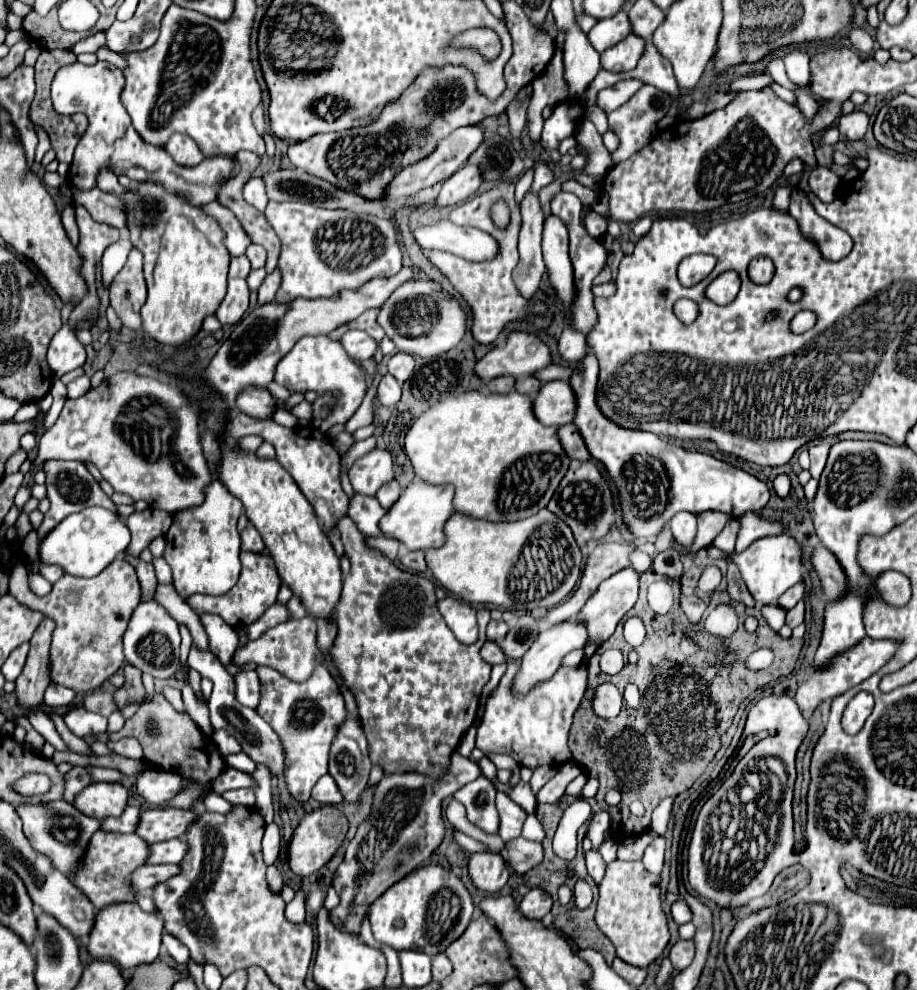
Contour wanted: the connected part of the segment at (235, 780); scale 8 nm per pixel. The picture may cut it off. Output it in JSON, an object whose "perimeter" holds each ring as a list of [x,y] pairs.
{"perimeter":[[[227,767],[227,771],[223,775],[219,775],[219,779],[215,781],[215,793],[223,793],[223,791],[229,791],[229,789],[241,789],[241,787],[249,787],[253,789],[255,781],[249,773],[243,773],[243,771],[237,771],[233,767]]]}

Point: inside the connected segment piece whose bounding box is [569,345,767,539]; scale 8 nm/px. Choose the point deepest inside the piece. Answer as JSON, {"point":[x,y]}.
{"point":[655,480]}

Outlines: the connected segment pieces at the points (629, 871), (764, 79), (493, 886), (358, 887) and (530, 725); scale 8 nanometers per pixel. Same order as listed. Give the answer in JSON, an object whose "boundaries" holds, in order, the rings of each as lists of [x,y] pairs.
{"boundaries":[[[[613,861],[607,865],[605,879],[599,885],[595,923],[613,943],[617,957],[633,967],[649,967],[669,943],[667,917],[661,907],[659,875],[649,873],[639,861]]],[[[761,73],[751,77],[745,77],[735,80],[730,85],[730,91],[733,93],[744,92],[748,90],[759,90],[773,82],[769,73]]],[[[473,853],[469,859],[469,877],[477,891],[485,895],[495,895],[505,887],[509,879],[509,869],[499,853]]],[[[455,753],[451,757],[449,773],[439,781],[433,781],[431,777],[419,773],[395,773],[385,775],[377,783],[371,813],[357,827],[357,833],[345,851],[343,863],[333,875],[333,887],[339,893],[341,901],[331,911],[331,921],[339,931],[359,935],[361,921],[367,917],[373,899],[377,899],[391,885],[407,877],[431,857],[445,835],[441,811],[443,799],[451,797],[455,791],[479,775],[481,769],[477,763]]],[[[511,661],[497,689],[487,701],[481,725],[477,727],[477,749],[483,753],[507,753],[519,765],[561,765],[571,761],[567,735],[573,713],[577,711],[587,689],[587,667],[559,667],[551,681],[539,683],[529,695],[511,695],[511,675],[517,673],[517,665]]]]}

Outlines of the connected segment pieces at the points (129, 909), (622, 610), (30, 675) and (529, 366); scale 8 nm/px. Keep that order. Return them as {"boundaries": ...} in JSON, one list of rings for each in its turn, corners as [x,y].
{"boundaries":[[[[117,903],[99,911],[95,927],[89,935],[89,953],[95,959],[109,959],[115,965],[129,969],[143,963],[153,963],[161,949],[163,919],[151,913],[145,913],[137,903]]],[[[627,567],[627,569],[621,569],[619,573],[615,573],[613,577],[609,577],[607,581],[603,581],[597,587],[597,591],[589,597],[589,601],[583,605],[583,609],[575,617],[575,621],[585,625],[585,629],[587,629],[587,635],[589,635],[587,645],[589,643],[603,645],[615,633],[617,623],[629,613],[629,609],[637,601],[637,583],[639,583],[639,573],[633,567]]],[[[43,619],[31,637],[31,651],[27,655],[27,663],[17,683],[17,697],[25,709],[39,707],[43,701],[43,693],[49,687],[49,647],[55,623],[51,619]]],[[[511,331],[503,347],[491,349],[475,365],[475,375],[483,381],[501,375],[533,375],[551,365],[551,353],[545,343],[525,331]]]]}

